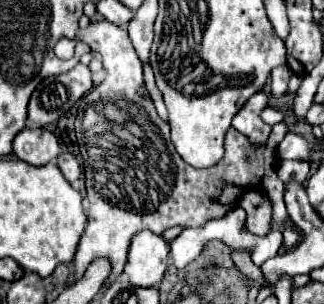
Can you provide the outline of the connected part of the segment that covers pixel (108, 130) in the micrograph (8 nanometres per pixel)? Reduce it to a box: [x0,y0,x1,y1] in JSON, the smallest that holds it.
[74,19,290,287]

